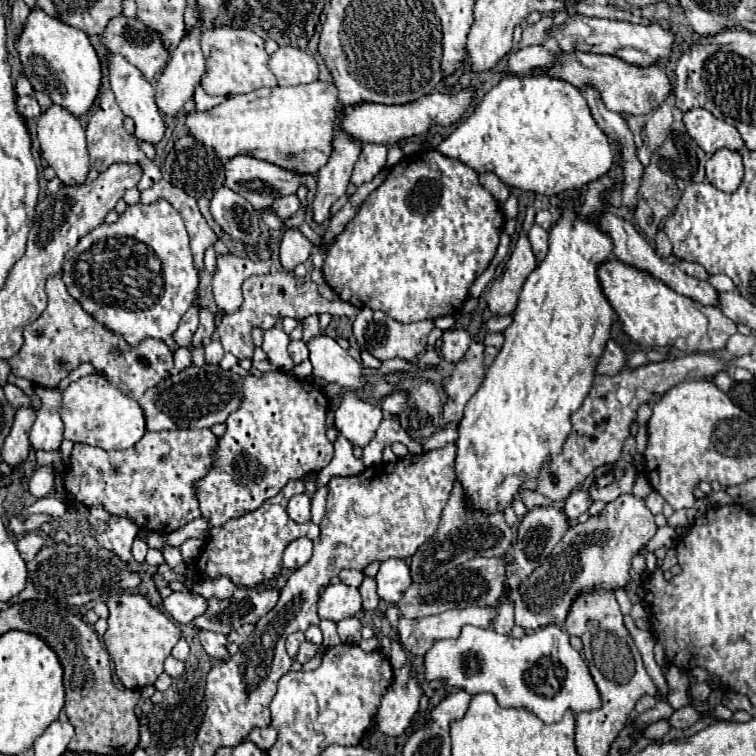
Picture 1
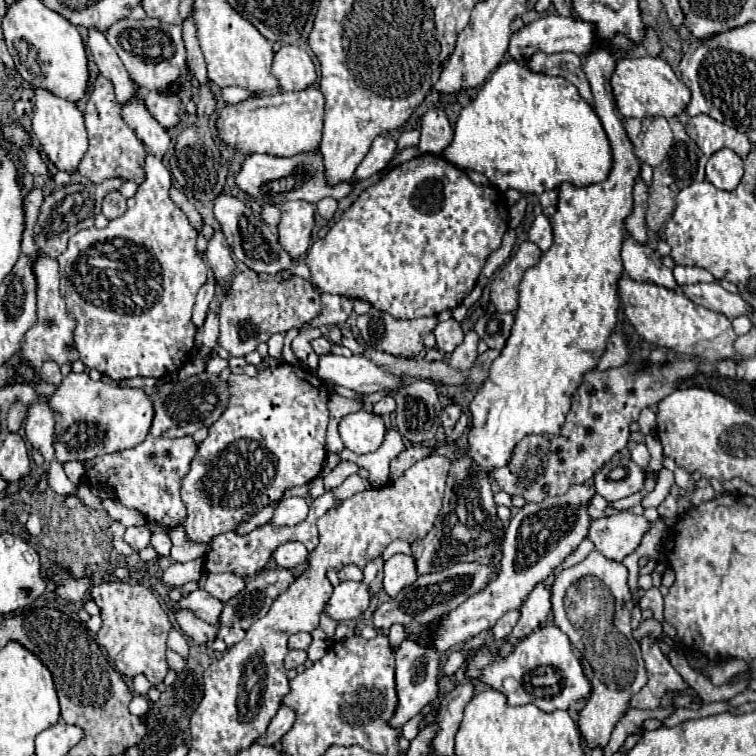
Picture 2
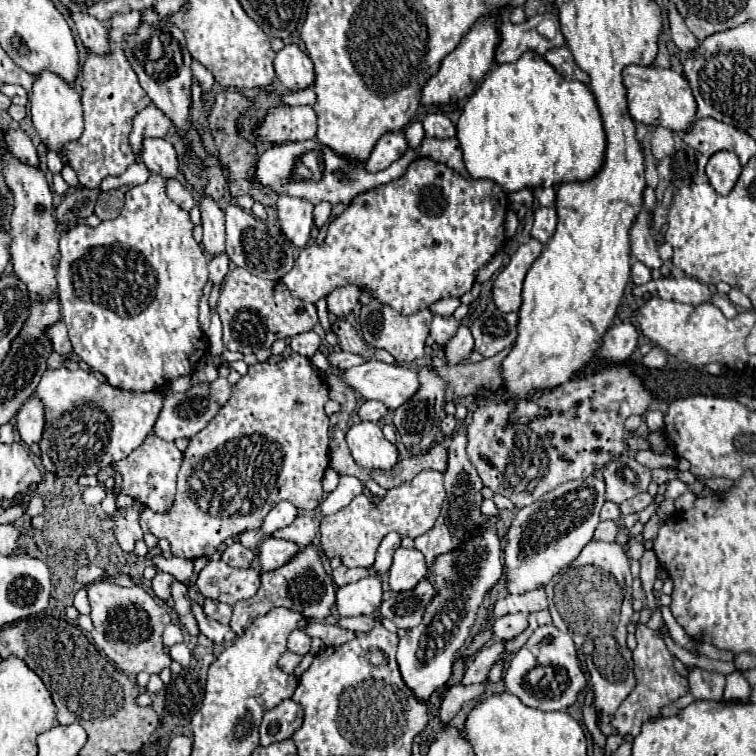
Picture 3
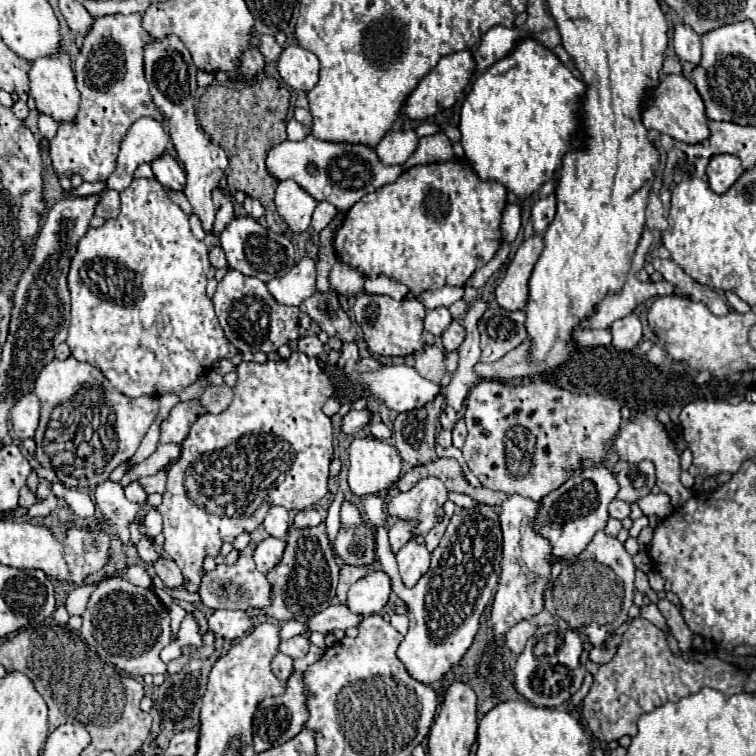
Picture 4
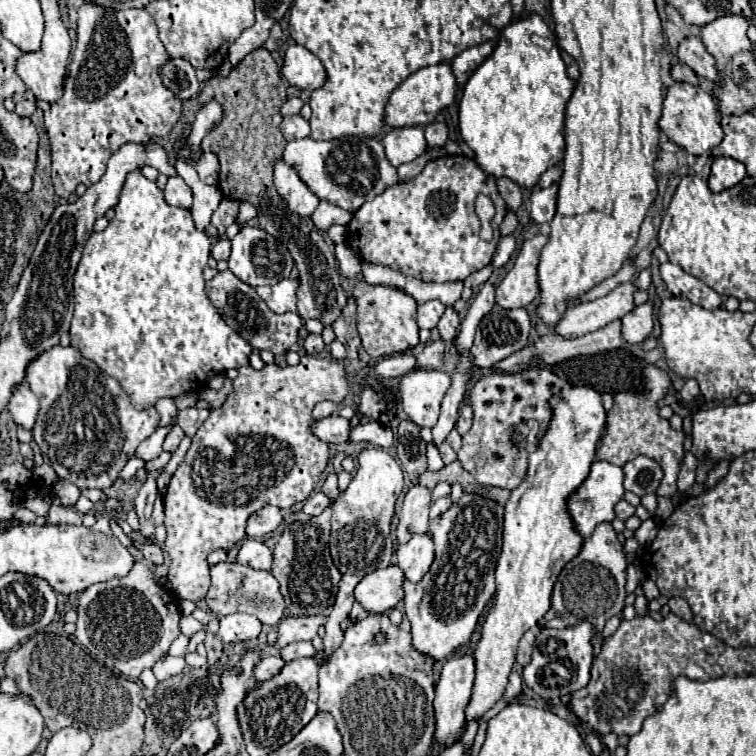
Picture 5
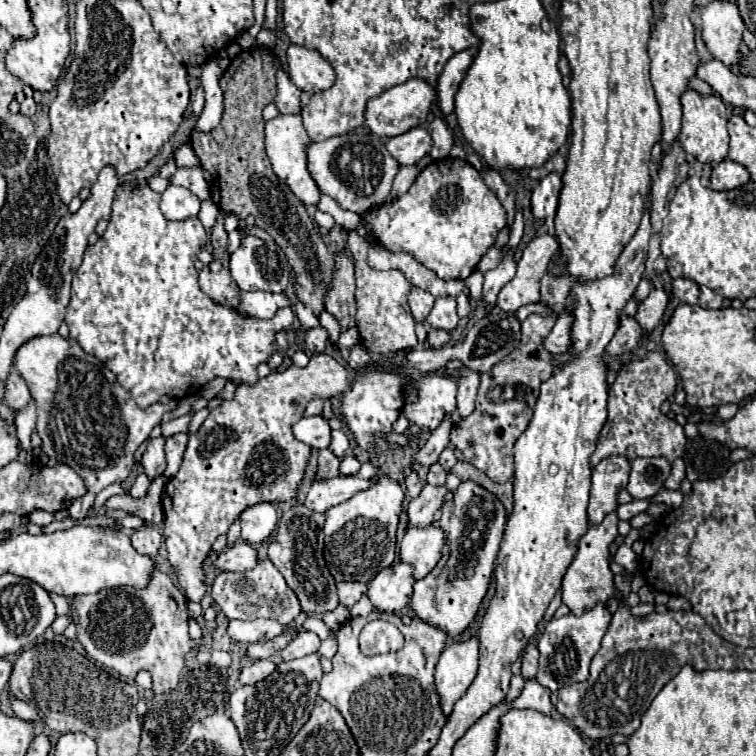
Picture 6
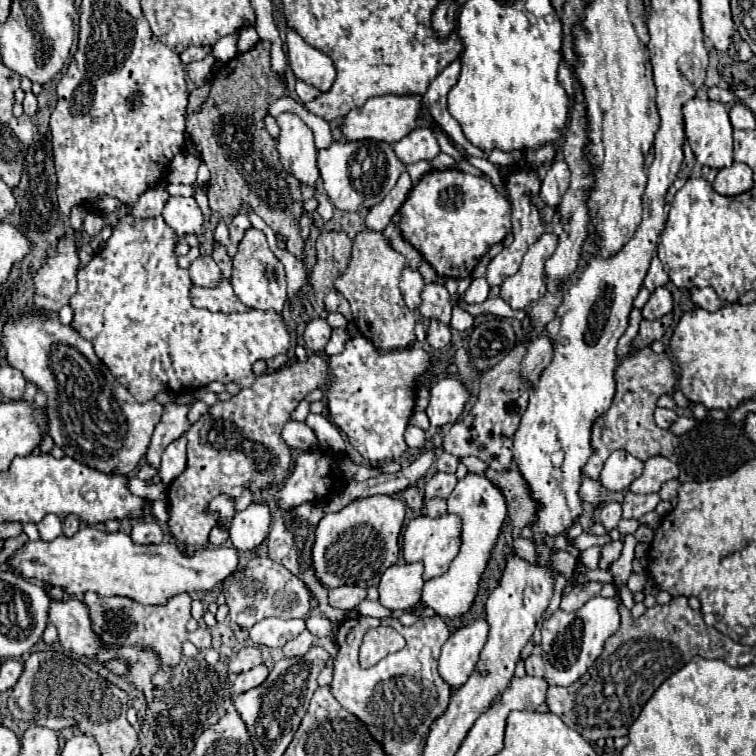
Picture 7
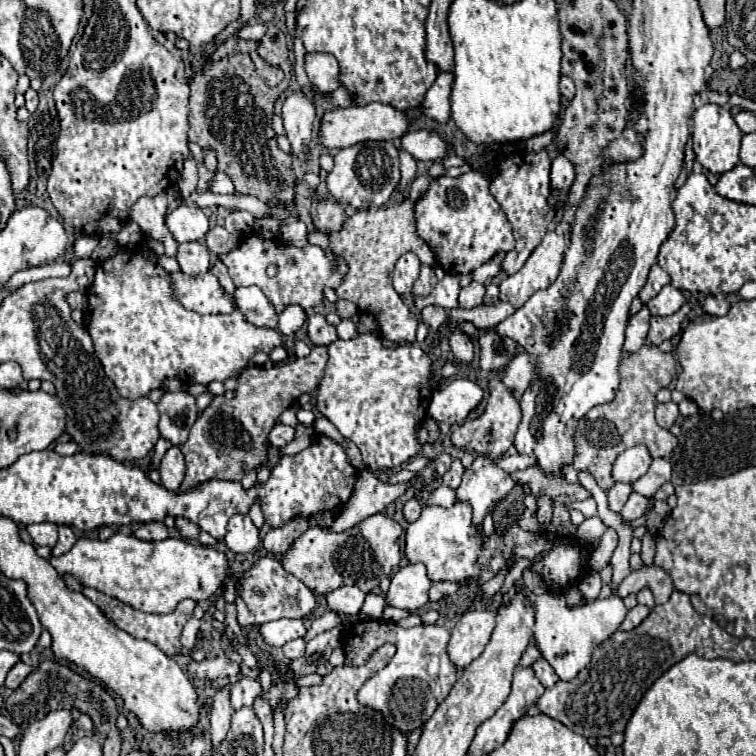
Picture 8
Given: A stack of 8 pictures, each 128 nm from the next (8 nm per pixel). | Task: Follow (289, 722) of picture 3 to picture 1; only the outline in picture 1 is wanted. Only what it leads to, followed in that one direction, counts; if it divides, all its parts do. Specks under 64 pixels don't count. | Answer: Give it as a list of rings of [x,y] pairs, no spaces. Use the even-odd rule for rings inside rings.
[[[266,726],[266,728],[254,728],[254,732],[250,732],[248,740],[254,742],[258,748],[262,750],[268,750],[274,742],[276,742],[276,730],[272,726]]]

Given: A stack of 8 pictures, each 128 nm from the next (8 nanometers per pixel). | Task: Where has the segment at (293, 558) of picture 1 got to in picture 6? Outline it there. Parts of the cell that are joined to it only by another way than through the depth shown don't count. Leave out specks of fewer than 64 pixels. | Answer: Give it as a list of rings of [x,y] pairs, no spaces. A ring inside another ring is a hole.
[[[238,540],[234,546],[226,548],[218,558],[216,558],[216,568],[218,570],[228,570],[228,572],[246,572],[258,564],[258,550],[248,544]]]

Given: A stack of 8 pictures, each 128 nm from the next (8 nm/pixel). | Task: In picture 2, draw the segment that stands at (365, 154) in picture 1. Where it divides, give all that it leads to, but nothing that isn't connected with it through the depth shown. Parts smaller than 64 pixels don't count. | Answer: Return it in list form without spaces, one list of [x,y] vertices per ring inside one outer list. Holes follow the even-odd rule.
[[[378,136],[372,142],[372,146],[370,146],[368,154],[364,156],[364,160],[360,162],[360,166],[356,168],[354,178],[364,180],[364,178],[370,178],[370,176],[382,172],[390,164],[390,160],[394,158],[394,150],[396,150],[396,140],[386,138],[386,136]]]

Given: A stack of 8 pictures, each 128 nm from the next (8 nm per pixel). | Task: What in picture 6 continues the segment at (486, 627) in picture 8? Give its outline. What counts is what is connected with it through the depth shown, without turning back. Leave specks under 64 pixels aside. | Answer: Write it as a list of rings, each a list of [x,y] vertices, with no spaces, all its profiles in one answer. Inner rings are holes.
[[[478,638],[466,642],[450,644],[444,648],[440,662],[436,666],[436,690],[440,696],[440,708],[448,718],[454,710],[456,700],[460,700],[478,670]]]

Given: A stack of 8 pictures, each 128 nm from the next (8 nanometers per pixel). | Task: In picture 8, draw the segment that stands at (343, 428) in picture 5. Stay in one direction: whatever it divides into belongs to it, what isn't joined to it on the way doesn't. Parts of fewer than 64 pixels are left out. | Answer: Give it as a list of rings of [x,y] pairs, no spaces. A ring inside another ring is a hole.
[[[276,424],[274,430],[270,432],[268,440],[270,440],[272,446],[282,448],[282,446],[286,446],[290,440],[294,440],[294,428],[292,428],[292,426],[284,426],[284,424]]]

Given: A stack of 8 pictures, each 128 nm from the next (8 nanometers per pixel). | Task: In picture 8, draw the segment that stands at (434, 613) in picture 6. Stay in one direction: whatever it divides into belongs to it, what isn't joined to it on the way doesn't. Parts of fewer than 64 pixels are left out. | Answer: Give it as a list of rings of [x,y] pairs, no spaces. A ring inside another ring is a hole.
[[[478,456],[464,472],[460,486],[456,488],[456,500],[472,506],[472,526],[480,528],[486,514],[492,514],[496,504],[506,498],[512,488],[514,480],[504,470],[488,456]]]

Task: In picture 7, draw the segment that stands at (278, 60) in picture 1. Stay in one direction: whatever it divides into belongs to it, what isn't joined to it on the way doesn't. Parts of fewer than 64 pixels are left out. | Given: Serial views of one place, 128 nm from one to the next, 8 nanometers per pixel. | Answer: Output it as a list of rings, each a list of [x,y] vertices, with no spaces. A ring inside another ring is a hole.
[[[288,30],[286,48],[290,68],[298,80],[318,88],[320,92],[330,90],[336,80],[336,68],[324,52],[308,46],[294,30]]]

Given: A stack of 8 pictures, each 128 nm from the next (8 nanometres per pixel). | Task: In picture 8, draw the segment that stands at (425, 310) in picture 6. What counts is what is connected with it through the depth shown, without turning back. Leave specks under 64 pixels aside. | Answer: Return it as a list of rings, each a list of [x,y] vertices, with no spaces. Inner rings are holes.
[[[412,252],[404,254],[396,262],[396,268],[394,268],[394,274],[392,274],[392,282],[394,282],[394,288],[396,288],[398,294],[402,294],[402,296],[412,294],[412,286],[414,286],[414,280],[418,280],[420,266],[422,264],[420,264],[418,256],[414,256]]]

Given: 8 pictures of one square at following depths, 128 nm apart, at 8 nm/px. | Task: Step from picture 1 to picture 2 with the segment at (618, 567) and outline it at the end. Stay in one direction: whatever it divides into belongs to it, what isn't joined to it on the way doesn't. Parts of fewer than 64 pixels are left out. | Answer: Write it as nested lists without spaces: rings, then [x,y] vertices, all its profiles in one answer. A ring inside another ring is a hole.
[[[620,510],[608,518],[592,520],[586,538],[608,560],[622,562],[640,546],[642,536],[648,530],[650,522],[644,516],[632,514],[630,510]],[[540,582],[534,586],[534,590],[528,594],[528,598],[524,600],[522,608],[520,608],[520,618],[518,624],[514,626],[512,634],[510,634],[510,642],[516,644],[518,640],[522,640],[524,636],[532,634],[538,626],[542,626],[548,616],[552,612],[552,604],[550,604],[550,588]]]

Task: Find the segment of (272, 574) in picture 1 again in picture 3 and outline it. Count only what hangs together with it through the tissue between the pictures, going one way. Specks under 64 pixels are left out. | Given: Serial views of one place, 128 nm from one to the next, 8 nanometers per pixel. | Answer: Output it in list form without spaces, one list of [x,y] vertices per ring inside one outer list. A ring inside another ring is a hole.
[[[298,516],[290,526],[274,532],[272,536],[274,538],[284,538],[284,540],[290,540],[290,542],[296,542],[298,546],[306,548],[310,544],[314,544],[316,540],[316,530],[318,530],[318,524],[314,518],[310,516]],[[240,542],[230,544],[230,546],[222,552],[222,560],[224,560],[226,564],[230,564],[232,568],[248,568],[254,558],[256,558],[256,552],[244,548]]]

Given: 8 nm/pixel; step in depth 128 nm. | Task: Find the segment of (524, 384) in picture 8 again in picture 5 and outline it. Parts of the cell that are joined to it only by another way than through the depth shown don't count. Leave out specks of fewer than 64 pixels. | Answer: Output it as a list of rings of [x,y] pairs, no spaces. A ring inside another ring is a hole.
[[[624,282],[602,298],[568,308],[568,312],[556,324],[556,332],[566,338],[576,338],[600,330],[614,320],[620,320],[634,308],[636,290],[638,286],[634,282]]]

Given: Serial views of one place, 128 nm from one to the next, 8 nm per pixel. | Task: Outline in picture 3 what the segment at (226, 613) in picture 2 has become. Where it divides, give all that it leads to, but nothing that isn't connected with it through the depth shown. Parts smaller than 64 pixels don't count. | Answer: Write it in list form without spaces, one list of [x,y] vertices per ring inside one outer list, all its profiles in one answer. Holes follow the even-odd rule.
[[[312,544],[312,546],[304,548],[300,554],[296,554],[282,568],[272,570],[272,572],[262,572],[262,580],[260,580],[260,588],[258,588],[256,596],[252,596],[250,600],[240,600],[238,604],[232,606],[234,612],[232,612],[230,626],[232,626],[234,632],[242,632],[242,630],[248,628],[248,624],[256,616],[262,616],[276,606],[286,606],[286,608],[292,608],[292,610],[300,610],[310,620],[324,620],[324,618],[330,616],[330,610],[334,606],[334,592],[336,592],[334,582],[332,582],[332,578],[326,576],[326,570],[324,570],[324,564],[322,564],[322,554]]]

